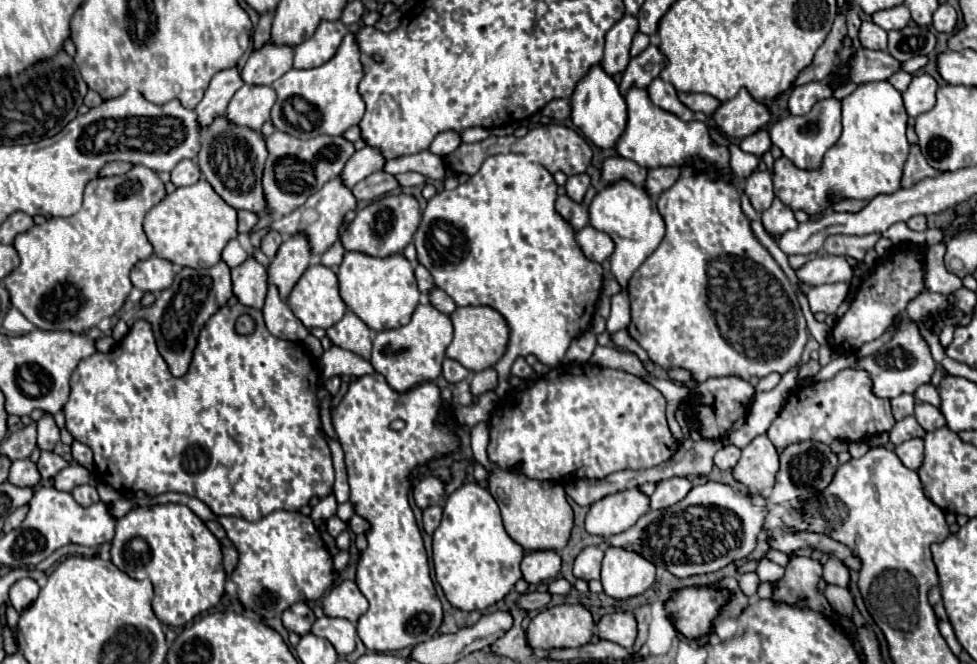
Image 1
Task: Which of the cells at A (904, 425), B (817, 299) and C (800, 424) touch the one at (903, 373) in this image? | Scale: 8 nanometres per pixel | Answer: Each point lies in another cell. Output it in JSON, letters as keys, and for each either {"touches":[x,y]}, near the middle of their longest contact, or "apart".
{"A":"apart","B":"apart","C":{"touches":[872,387]}}

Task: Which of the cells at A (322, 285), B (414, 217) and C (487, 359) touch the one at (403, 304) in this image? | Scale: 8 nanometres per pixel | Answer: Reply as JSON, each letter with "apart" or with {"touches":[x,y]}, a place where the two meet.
{"A":{"touches":[339,290]},"B":{"touches":[373,255]},"C":"apart"}

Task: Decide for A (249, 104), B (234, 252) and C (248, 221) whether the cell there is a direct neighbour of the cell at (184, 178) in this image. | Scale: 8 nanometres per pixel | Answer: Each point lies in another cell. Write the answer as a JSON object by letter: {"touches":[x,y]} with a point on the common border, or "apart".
{"A":"apart","B":"apart","C":"apart"}

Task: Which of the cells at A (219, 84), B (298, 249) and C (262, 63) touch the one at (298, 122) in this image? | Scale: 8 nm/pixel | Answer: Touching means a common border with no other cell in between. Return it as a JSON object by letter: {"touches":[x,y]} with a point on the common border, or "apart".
{"A":"apart","B":"apart","C":{"touches":[281,75]}}

